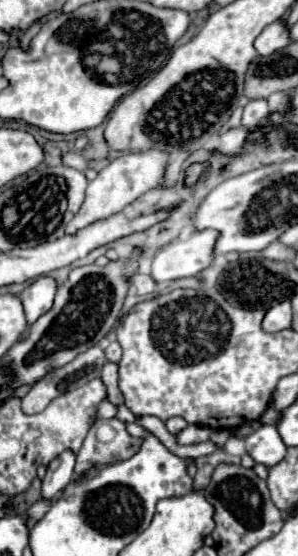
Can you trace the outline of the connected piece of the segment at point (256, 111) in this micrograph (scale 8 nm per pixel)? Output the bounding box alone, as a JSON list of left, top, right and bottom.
[243,99,269,127]

